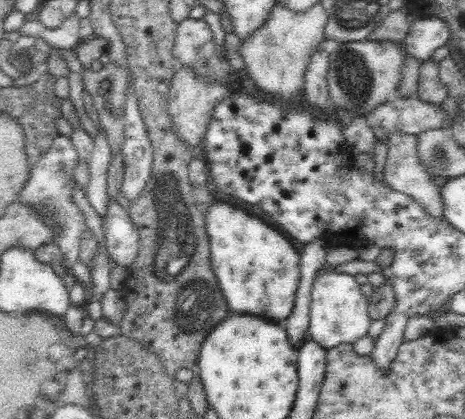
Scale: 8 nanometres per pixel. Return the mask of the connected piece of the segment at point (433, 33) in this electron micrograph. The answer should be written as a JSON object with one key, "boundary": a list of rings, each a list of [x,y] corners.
{"boundary":[[[432,16],[414,19],[403,46],[407,54],[415,56],[420,61],[426,61],[437,48],[448,44],[449,36],[448,23],[442,21],[442,18]]]}

